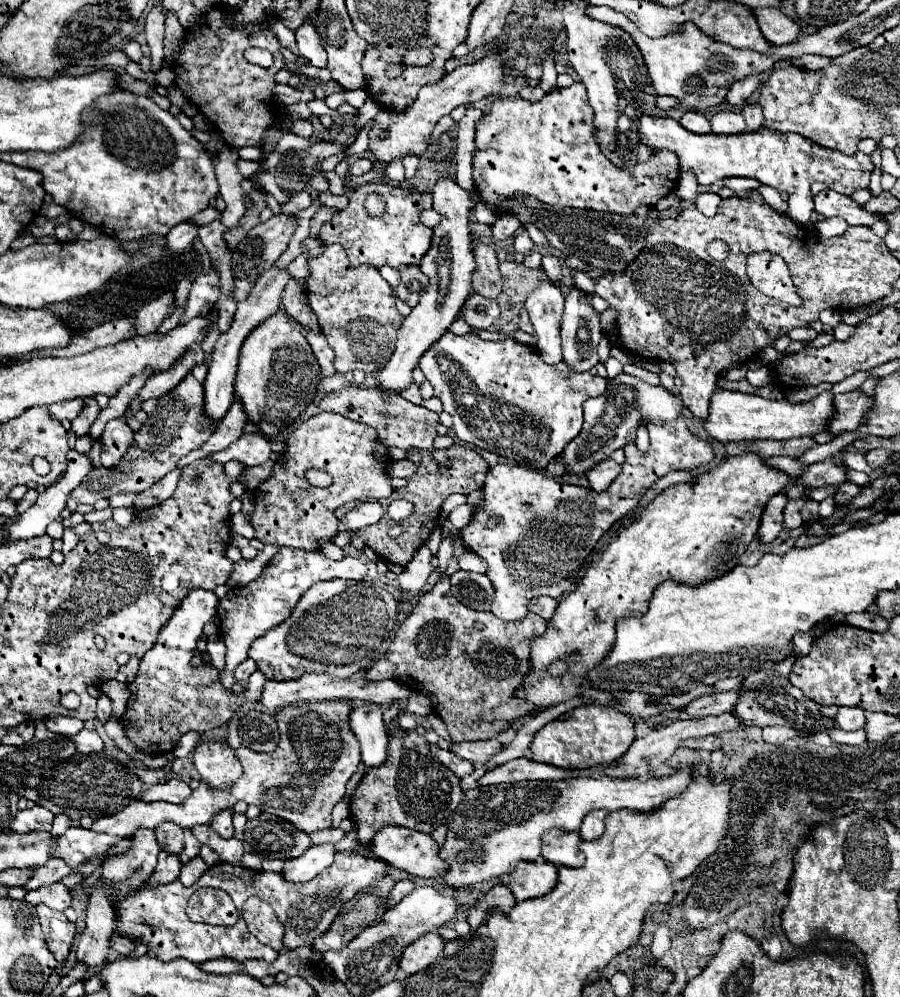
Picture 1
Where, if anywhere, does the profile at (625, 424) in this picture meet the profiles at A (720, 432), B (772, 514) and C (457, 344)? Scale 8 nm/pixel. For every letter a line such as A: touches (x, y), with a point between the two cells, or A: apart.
A: apart
B: apart
C: touches (582, 416)

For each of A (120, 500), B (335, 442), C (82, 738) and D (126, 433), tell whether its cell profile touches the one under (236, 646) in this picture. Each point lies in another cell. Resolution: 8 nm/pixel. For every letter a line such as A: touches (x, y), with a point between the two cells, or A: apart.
A: apart
B: touches (300, 548)
C: apart
D: apart

